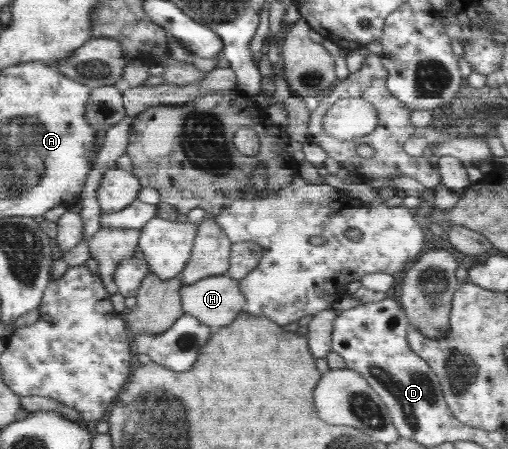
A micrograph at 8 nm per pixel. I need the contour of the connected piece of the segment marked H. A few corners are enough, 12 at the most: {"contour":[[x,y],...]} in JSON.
{"contour":[[224,275],[181,286],[184,314],[212,330],[228,326],[247,302]]}

